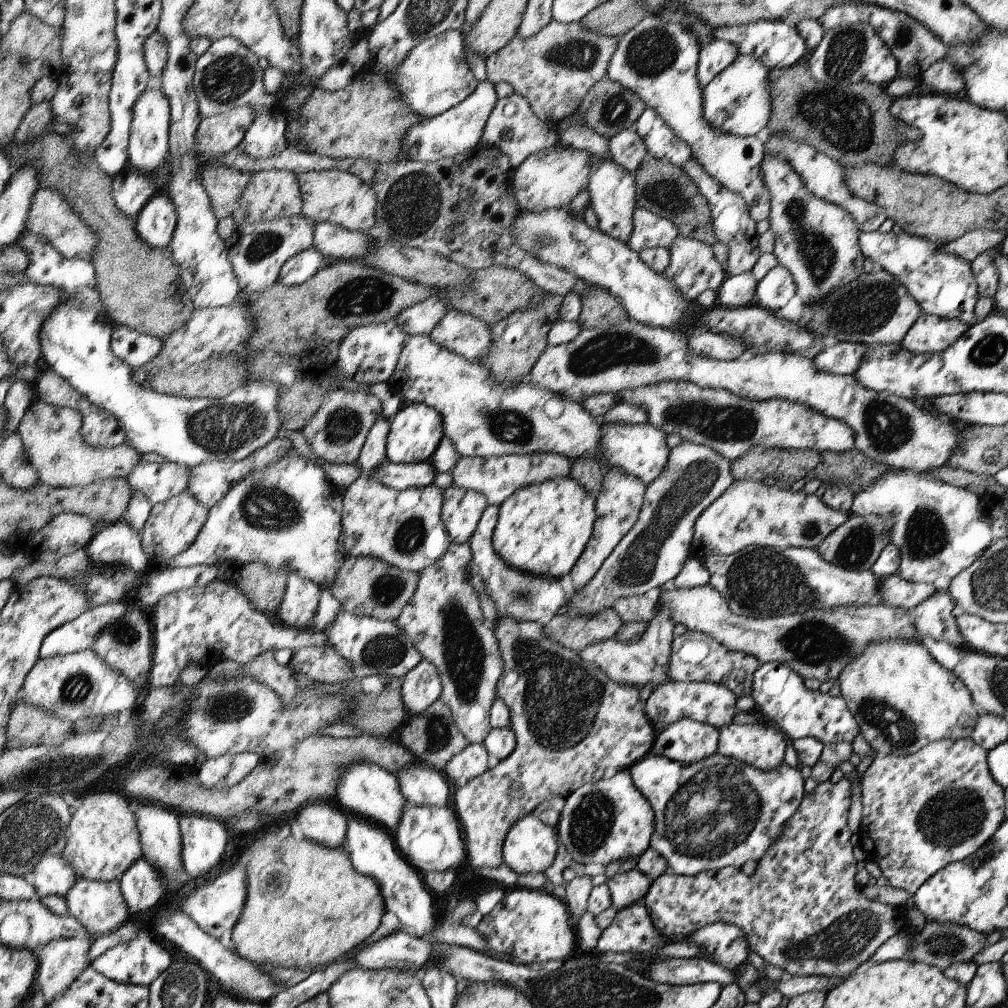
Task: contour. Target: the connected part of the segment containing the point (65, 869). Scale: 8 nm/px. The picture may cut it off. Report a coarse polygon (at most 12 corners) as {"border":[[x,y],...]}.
{"border":[[44,856],[27,879],[37,897],[66,896],[76,884],[72,866]]}

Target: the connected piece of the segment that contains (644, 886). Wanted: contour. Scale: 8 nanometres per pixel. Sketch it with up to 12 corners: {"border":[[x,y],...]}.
{"border":[[636,870],[606,880],[617,910],[643,900],[653,880]]}

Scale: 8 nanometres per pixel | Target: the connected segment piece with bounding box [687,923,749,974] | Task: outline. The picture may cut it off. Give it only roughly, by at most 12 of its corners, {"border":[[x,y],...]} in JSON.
{"border":[[712,923],[689,940],[714,964],[732,970],[747,962],[742,928]]}

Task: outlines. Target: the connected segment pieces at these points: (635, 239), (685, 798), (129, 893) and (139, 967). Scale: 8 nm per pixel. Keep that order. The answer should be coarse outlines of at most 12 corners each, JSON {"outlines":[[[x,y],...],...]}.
{"outlines":[[[637,207],[628,247],[670,248],[679,235],[669,220]],[[651,753],[629,772],[676,875],[758,862],[801,767]],[[138,858],[118,880],[129,913],[158,907],[164,878]],[[145,929],[92,963],[121,984],[148,986],[170,967]]]}

